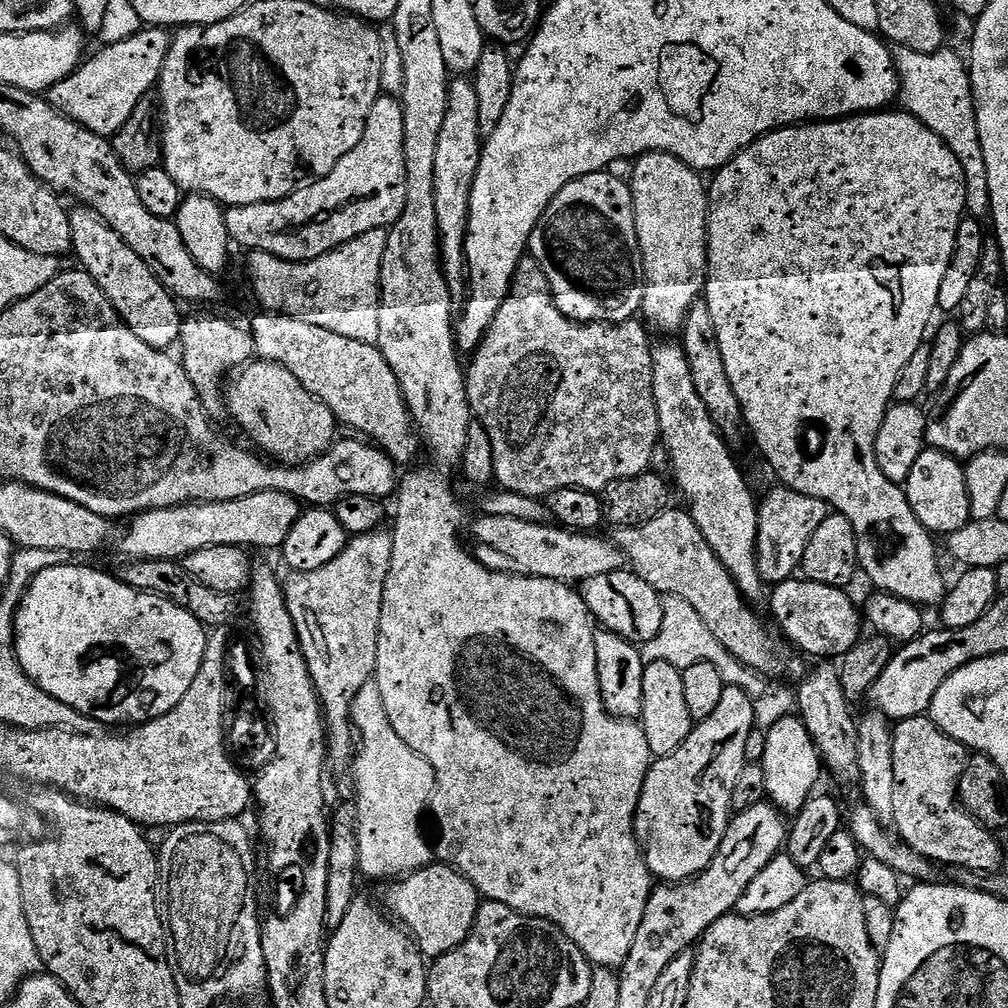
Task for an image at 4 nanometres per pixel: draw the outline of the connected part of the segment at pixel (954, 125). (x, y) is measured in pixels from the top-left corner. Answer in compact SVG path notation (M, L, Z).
M941 50L938 52L931 52L928 56L922 54L921 52L910 52L905 51L903 53L904 57L900 60L900 76L898 72L898 80L904 83L904 96L906 98L906 104L908 107L907 111L911 113L912 116L916 118L917 121L921 122L925 127L930 129L934 134L940 136L944 140L944 143L948 145L950 151L955 154L957 159L960 160L960 164L963 169L971 170L971 168L979 169L983 165L984 159L982 158L982 152L980 150L980 139L978 138L978 132L976 130L976 111L972 109L972 87L968 82L968 69L966 67L965 61L956 52L948 52L949 50Z

